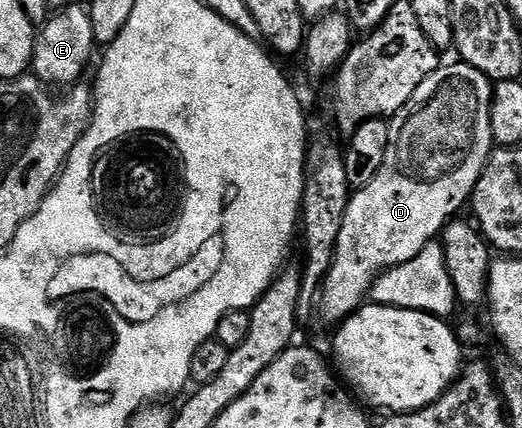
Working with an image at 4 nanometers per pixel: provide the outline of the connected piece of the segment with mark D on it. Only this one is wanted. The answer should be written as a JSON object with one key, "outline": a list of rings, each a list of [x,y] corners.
{"outline":[[[453,61],[447,65],[439,65],[439,67],[431,73],[428,78],[420,85],[420,89],[416,89],[416,93],[412,93],[412,97],[405,105],[395,113],[389,120],[390,132],[388,133],[388,153],[384,153],[384,165],[380,165],[380,173],[376,173],[376,177],[372,177],[372,181],[368,181],[368,185],[357,188],[351,194],[350,204],[344,213],[344,225],[340,229],[340,237],[336,240],[336,251],[332,257],[332,265],[328,269],[328,277],[322,286],[322,297],[320,300],[321,318],[326,318],[331,325],[337,325],[343,319],[347,319],[353,311],[357,311],[359,307],[367,302],[368,296],[373,292],[374,283],[386,271],[391,271],[393,267],[404,265],[408,261],[412,261],[419,255],[423,249],[431,246],[441,236],[446,224],[451,222],[459,214],[458,211],[462,206],[471,202],[474,190],[476,189],[476,181],[480,181],[480,173],[486,168],[486,163],[490,159],[491,151],[495,150],[496,144],[494,134],[492,133],[492,105],[494,104],[494,88],[495,84],[484,73],[480,73],[480,69],[472,69],[472,65],[461,61]]]}

